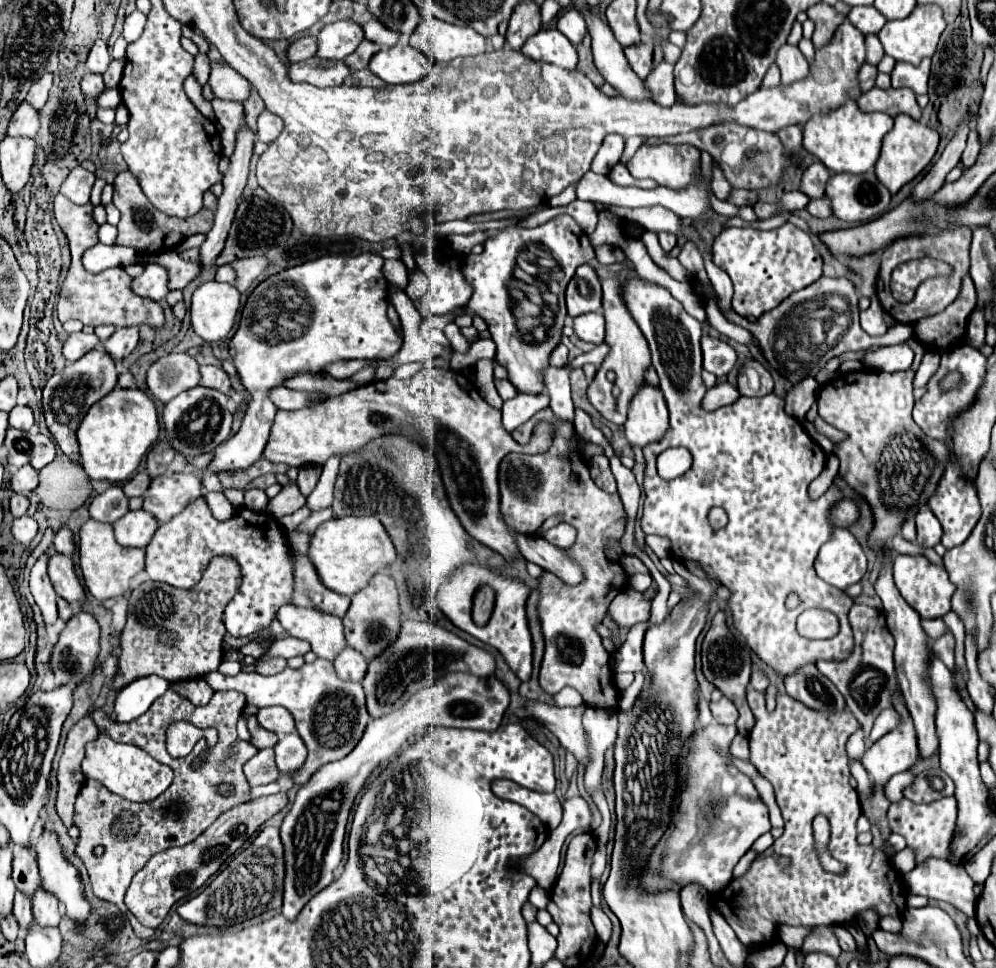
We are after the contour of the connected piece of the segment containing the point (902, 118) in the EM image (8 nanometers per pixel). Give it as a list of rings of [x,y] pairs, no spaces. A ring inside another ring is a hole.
[[[897,115],[893,129],[883,139],[881,157],[875,165],[875,173],[881,179],[881,183],[895,195],[903,185],[913,181],[931,163],[937,147],[939,147],[939,133],[935,129],[925,127],[923,123],[907,115]]]

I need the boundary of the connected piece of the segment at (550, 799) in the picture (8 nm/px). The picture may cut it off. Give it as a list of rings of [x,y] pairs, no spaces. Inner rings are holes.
[[[507,779],[493,781],[493,793],[501,799],[509,799],[513,803],[527,807],[543,823],[547,823],[549,829],[555,829],[563,819],[563,807],[561,807],[561,801],[557,799],[555,793],[531,791],[527,787],[517,785],[515,781],[507,781]]]

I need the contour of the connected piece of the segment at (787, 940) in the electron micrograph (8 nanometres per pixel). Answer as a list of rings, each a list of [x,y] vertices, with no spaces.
[[[788,926],[779,927],[779,938],[786,945],[800,950],[805,937],[813,930],[813,927]]]

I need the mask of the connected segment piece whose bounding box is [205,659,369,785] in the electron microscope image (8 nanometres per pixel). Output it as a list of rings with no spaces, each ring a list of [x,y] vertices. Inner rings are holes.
[[[317,659],[311,665],[305,663],[299,669],[287,667],[285,671],[271,677],[259,675],[259,673],[239,673],[235,677],[227,677],[213,671],[211,675],[205,675],[205,681],[211,685],[213,691],[235,689],[243,693],[247,699],[247,705],[255,705],[255,707],[283,705],[285,709],[291,711],[297,723],[297,733],[301,735],[309,751],[303,767],[291,773],[291,779],[295,781],[295,785],[305,785],[321,765],[345,757],[359,743],[369,721],[361,683],[349,683],[339,679],[335,675],[333,663],[327,659]]]

